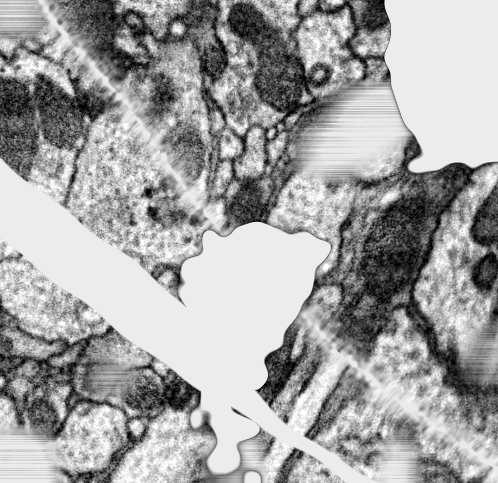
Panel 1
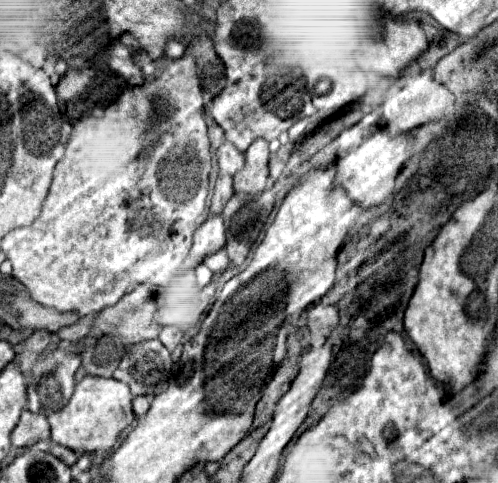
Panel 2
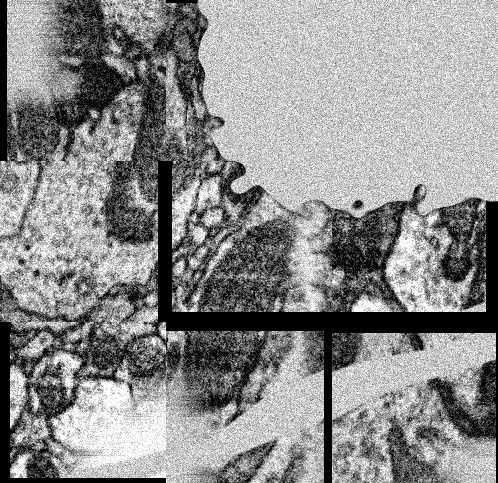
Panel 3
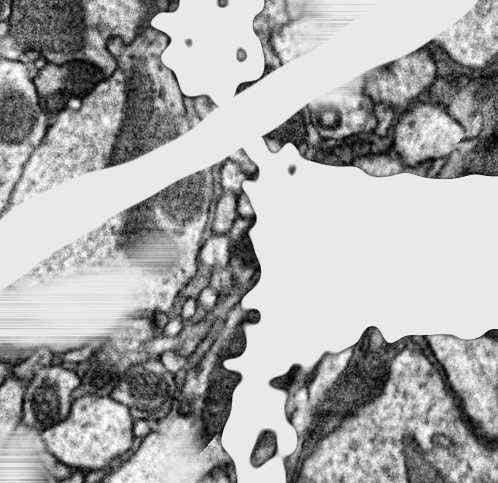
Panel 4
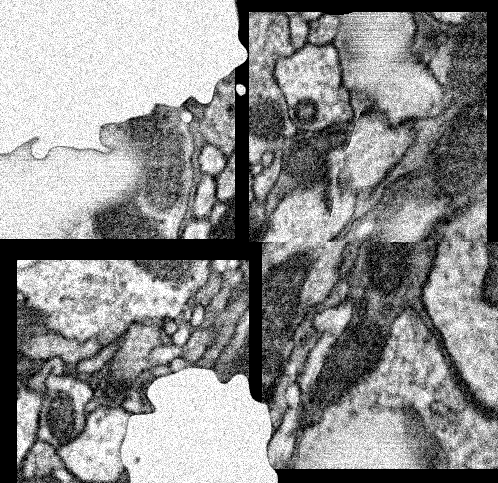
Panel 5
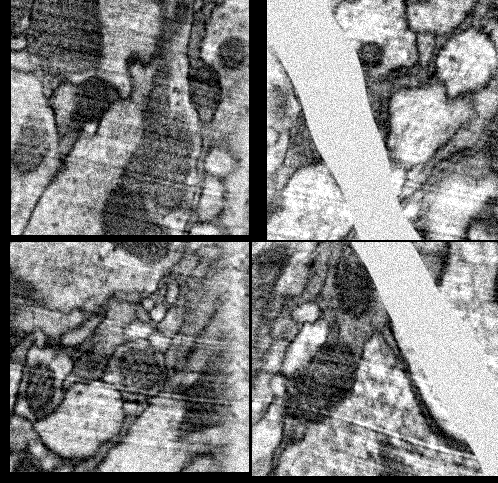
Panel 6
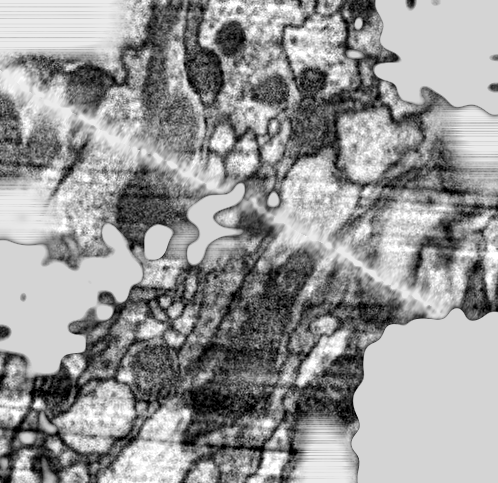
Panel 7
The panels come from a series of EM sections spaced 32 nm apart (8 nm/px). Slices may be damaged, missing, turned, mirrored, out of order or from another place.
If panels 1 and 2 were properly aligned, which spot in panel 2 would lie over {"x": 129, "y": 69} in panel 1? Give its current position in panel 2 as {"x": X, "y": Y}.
{"x": 126, "y": 89}

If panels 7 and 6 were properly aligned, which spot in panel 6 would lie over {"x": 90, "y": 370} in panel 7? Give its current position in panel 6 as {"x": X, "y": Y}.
{"x": 77, "y": 371}

